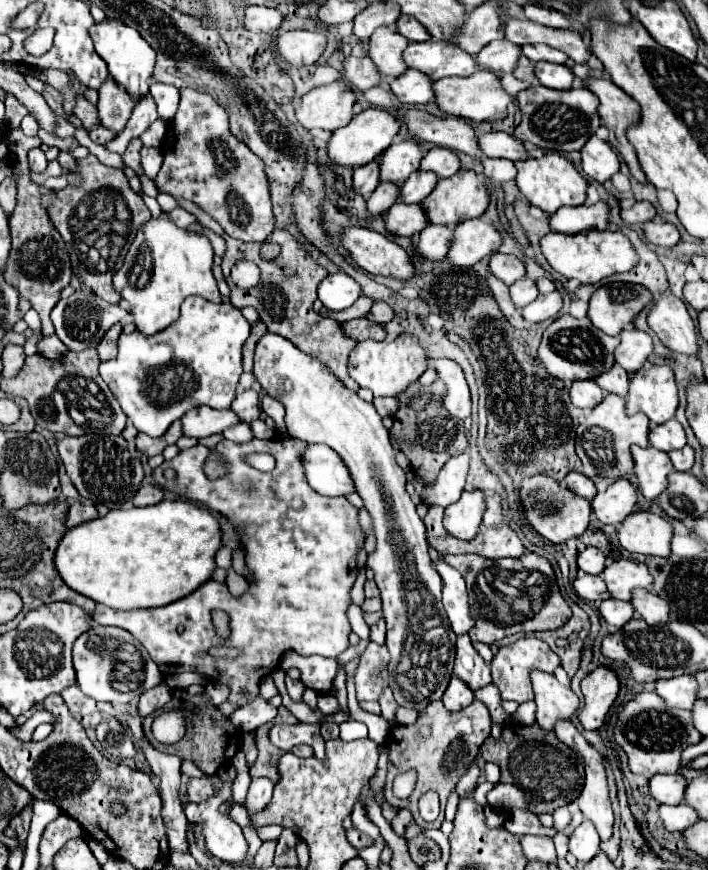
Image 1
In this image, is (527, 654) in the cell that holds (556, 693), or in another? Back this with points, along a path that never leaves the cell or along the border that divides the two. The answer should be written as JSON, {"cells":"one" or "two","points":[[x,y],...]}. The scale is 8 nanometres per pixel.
{"cells":"two","points":[[534,701],[535,694],[533,691],[531,681],[531,671],[539,670],[550,674],[554,673]]}

